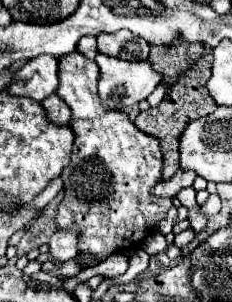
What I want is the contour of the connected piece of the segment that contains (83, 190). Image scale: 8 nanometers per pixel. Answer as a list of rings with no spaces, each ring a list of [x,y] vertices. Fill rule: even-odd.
[[[73,52],[59,60],[57,94],[67,102],[67,106],[73,112],[69,126],[75,132],[75,144],[73,144],[71,162],[69,166],[63,168],[63,174],[61,174],[65,184],[63,186],[65,198],[59,204],[55,226],[71,228],[75,224],[79,228],[79,254],[91,254],[97,264],[115,252],[129,252],[129,250],[141,248],[145,238],[157,230],[159,222],[165,220],[169,208],[173,208],[171,198],[153,196],[153,188],[163,180],[161,178],[163,156],[161,156],[161,146],[157,138],[137,130],[125,112],[103,108],[101,98],[97,96],[99,76],[101,76],[101,70],[97,68],[95,60],[87,60],[79,52]]]

